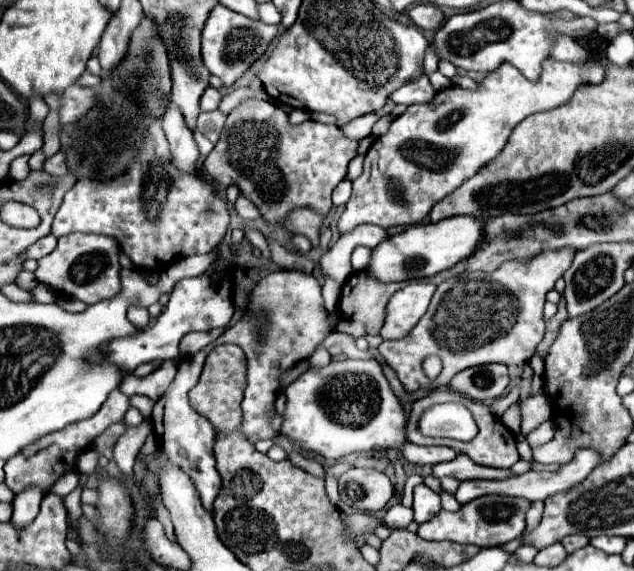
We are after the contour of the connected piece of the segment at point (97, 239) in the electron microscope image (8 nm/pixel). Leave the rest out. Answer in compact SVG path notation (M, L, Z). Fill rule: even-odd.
M70 233L58 239L58 247L52 255L40 259L36 277L40 283L54 287L62 295L70 295L86 305L94 305L120 293L120 253L120 243L112 237Z

